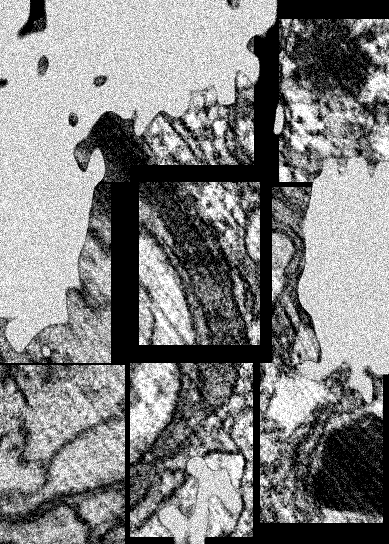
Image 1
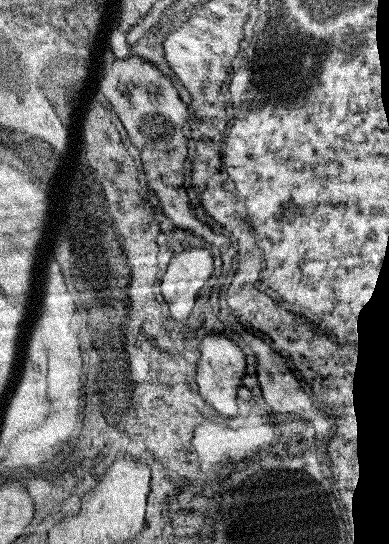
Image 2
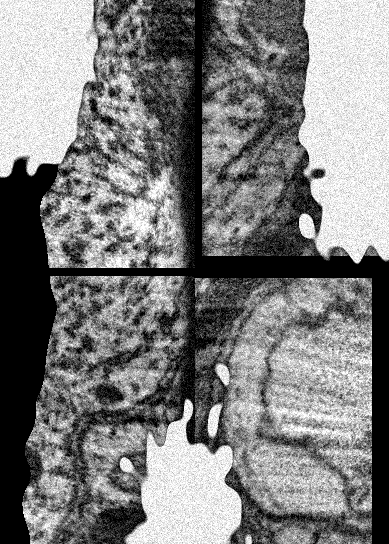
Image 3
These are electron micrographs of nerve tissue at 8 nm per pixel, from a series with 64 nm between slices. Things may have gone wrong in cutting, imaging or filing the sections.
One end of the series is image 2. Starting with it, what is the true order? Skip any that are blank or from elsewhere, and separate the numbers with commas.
2, 1, 3

